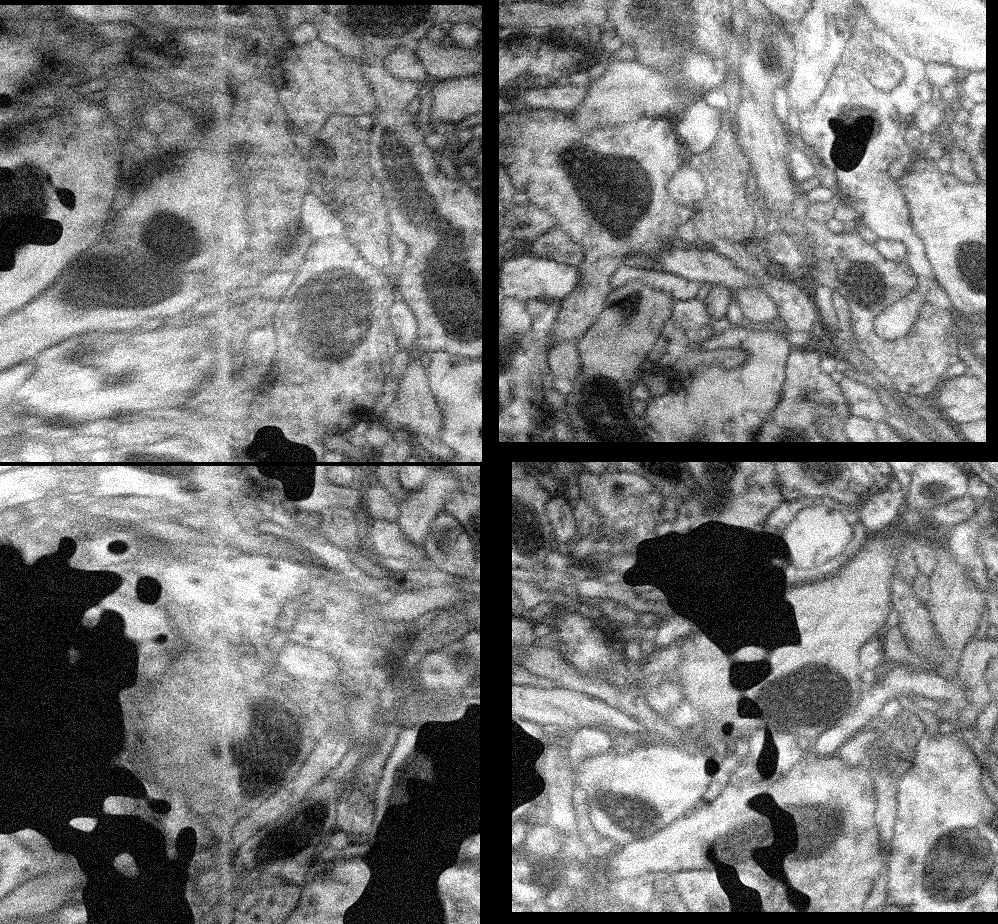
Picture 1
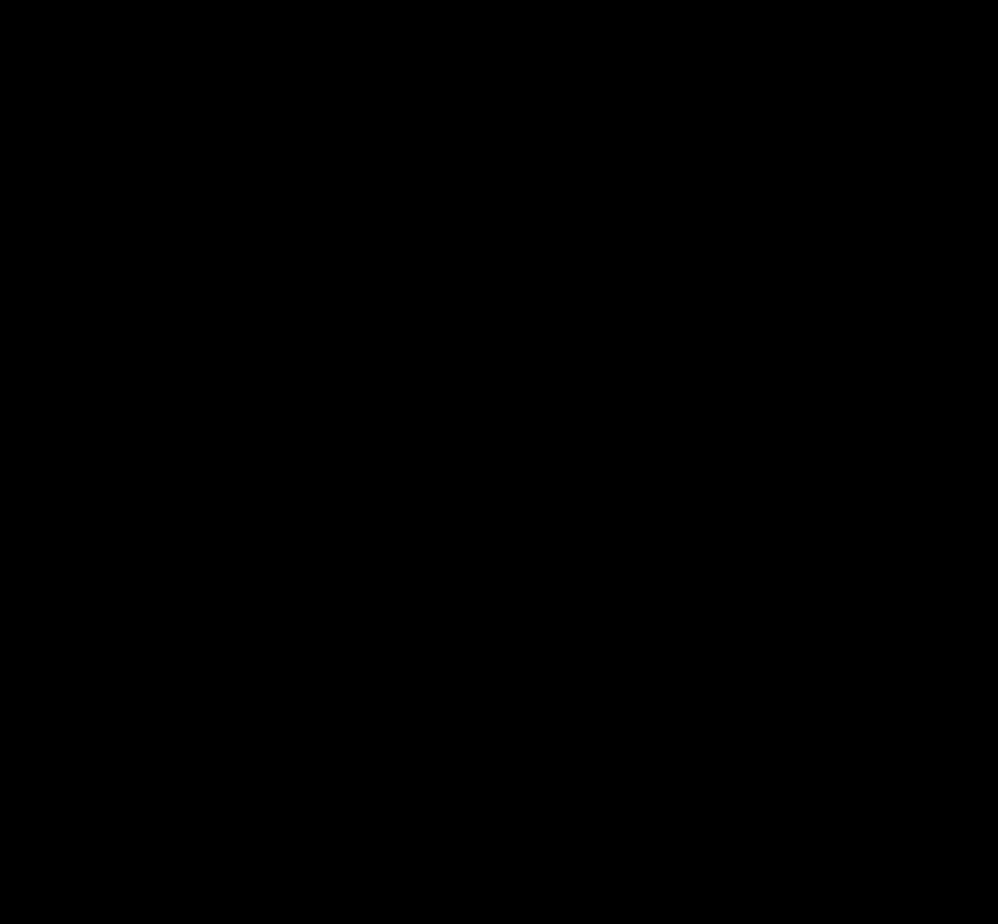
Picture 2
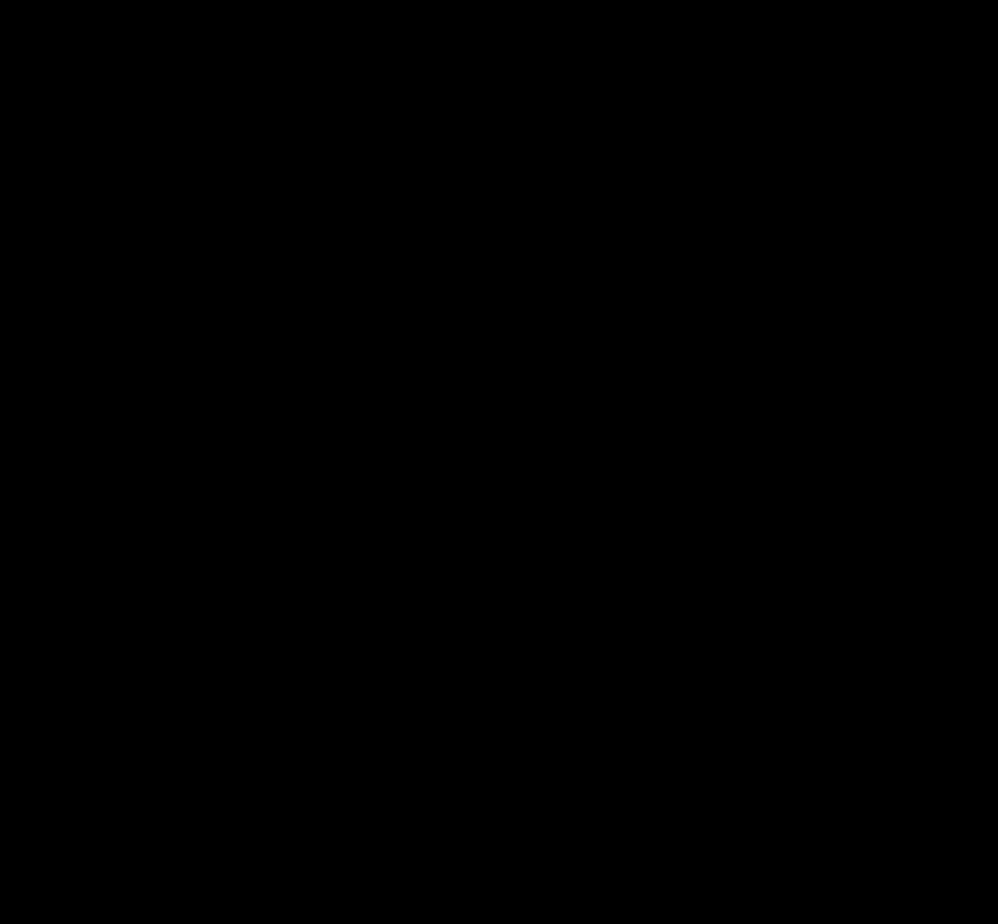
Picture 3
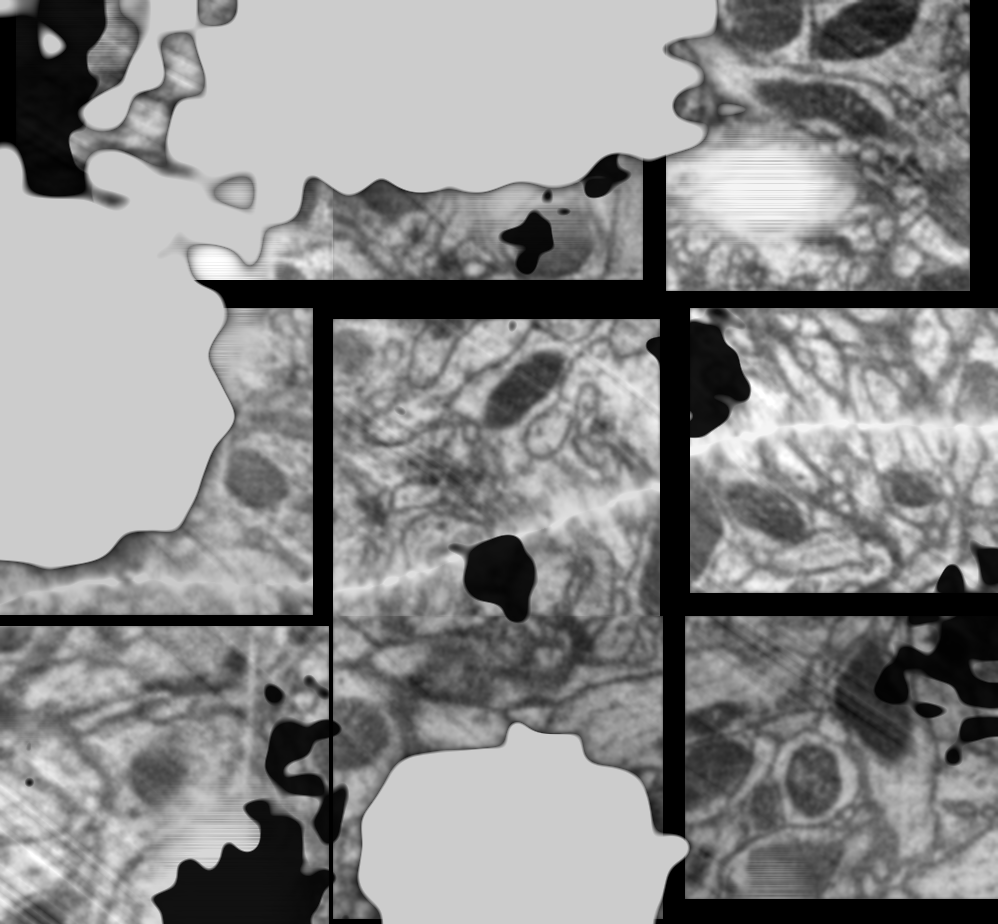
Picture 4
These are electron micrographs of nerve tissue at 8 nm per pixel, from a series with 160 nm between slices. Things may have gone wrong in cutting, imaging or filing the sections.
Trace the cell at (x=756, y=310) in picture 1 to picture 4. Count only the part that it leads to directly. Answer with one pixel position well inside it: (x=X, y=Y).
(x=830, y=366)

